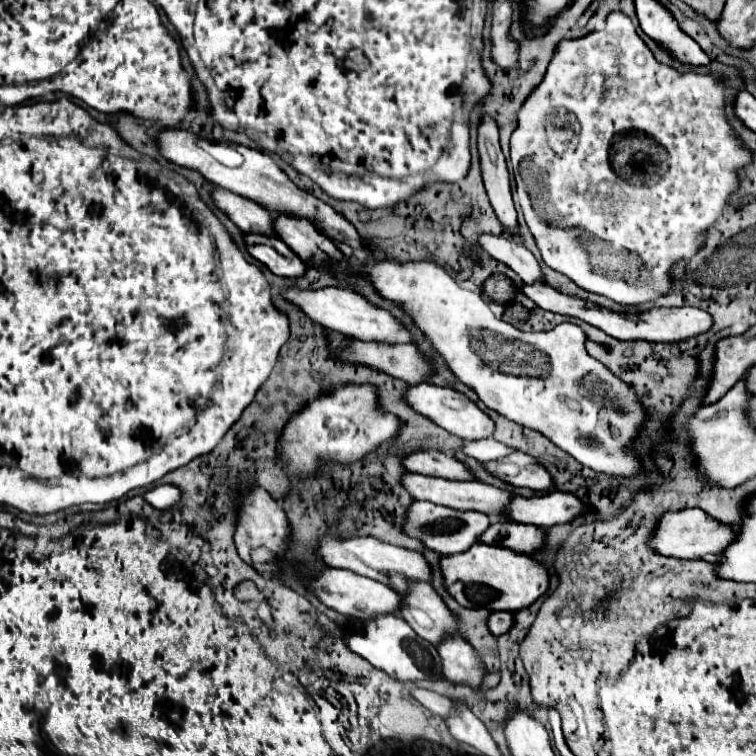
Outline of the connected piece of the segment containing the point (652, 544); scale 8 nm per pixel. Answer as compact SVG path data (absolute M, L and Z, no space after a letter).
M685 508L685 510L669 510L659 518L657 530L649 540L649 548L661 556L685 560L711 560L711 556L719 556L733 540L735 532L731 526L713 520L699 508Z

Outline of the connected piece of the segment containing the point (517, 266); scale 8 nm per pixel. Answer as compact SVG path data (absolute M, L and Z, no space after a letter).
M483 234L477 240L477 246L481 246L493 260L507 264L523 282L529 284L529 282L543 280L537 260L525 246L515 244L513 240L507 240L507 238L491 236L491 234Z

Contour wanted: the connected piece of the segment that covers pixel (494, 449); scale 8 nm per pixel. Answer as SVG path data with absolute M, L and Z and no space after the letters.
M483 438L483 440L465 440L461 446L461 452L479 462L487 462L487 460L497 460L501 456L507 456L515 450L509 446L503 446L501 442L495 442L493 438Z

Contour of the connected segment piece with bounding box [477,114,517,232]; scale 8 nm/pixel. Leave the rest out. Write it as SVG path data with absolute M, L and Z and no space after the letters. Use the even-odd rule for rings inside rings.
M489 114L481 116L481 124L477 128L477 148L481 160L481 174L485 182L485 190L489 202L499 216L499 220L511 230L517 230L517 214L511 200L509 188L509 172L505 166L505 156L499 146L499 128L495 126Z

